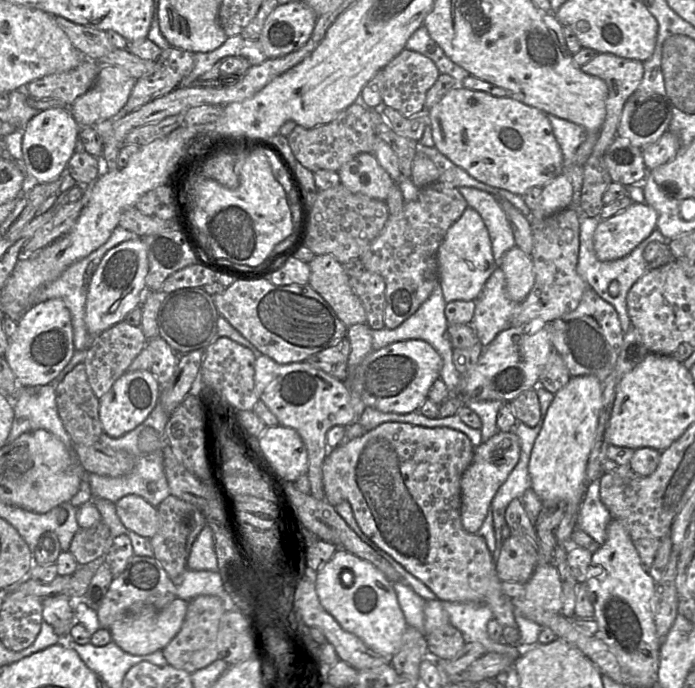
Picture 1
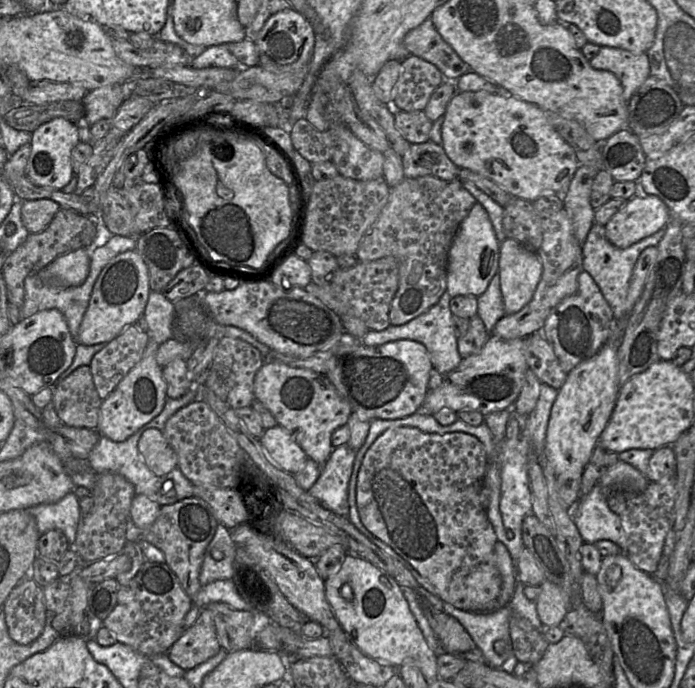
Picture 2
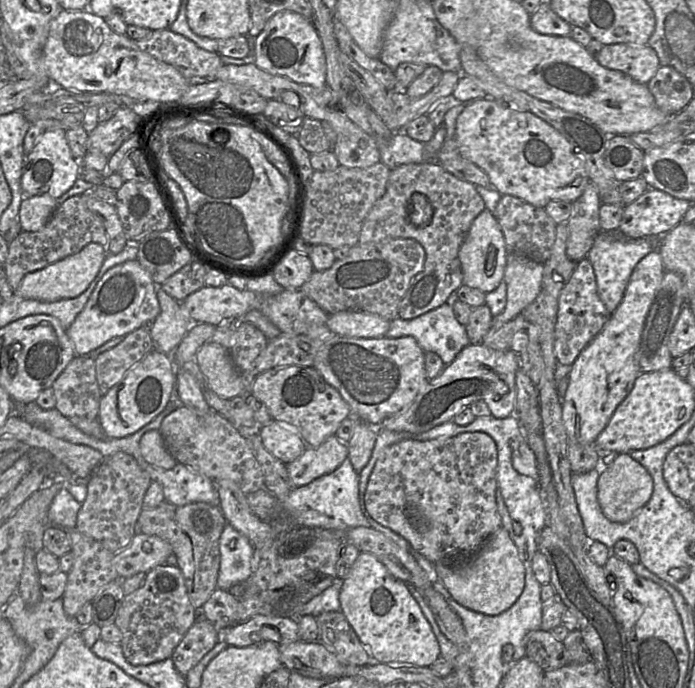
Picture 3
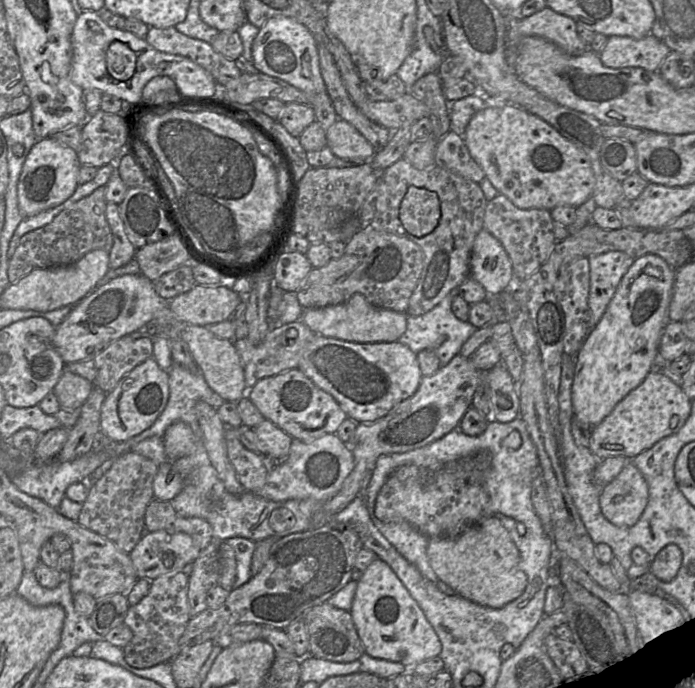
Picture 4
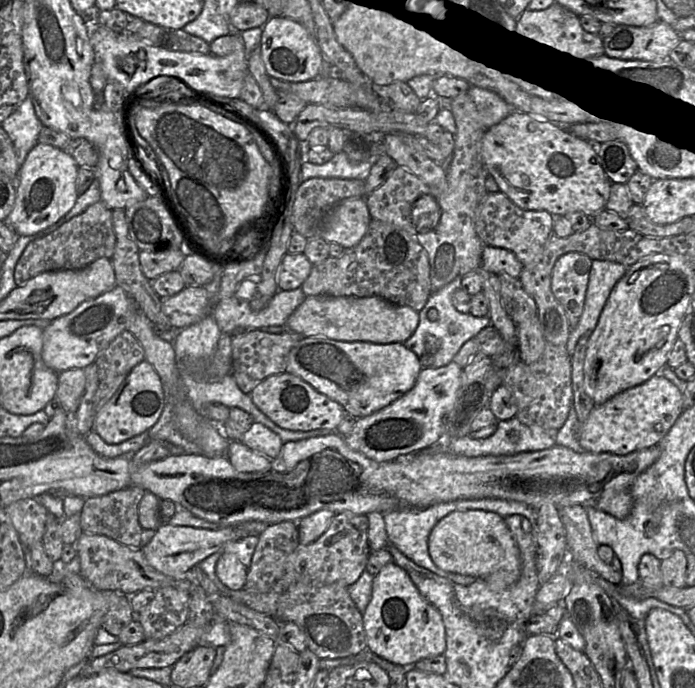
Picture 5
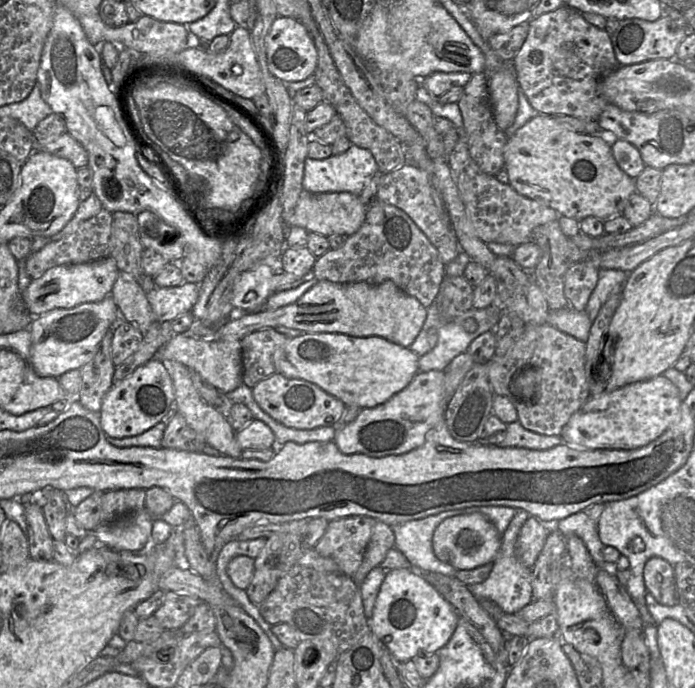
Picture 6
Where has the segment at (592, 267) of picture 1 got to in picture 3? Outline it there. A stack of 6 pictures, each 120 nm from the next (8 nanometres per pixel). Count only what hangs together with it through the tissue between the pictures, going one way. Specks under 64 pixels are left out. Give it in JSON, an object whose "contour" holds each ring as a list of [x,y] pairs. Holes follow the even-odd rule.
{"contour":[[[601,231],[587,254],[596,277],[598,295],[609,314],[621,303],[632,272],[637,263],[648,253],[658,250],[661,237],[629,239],[615,231]]]}

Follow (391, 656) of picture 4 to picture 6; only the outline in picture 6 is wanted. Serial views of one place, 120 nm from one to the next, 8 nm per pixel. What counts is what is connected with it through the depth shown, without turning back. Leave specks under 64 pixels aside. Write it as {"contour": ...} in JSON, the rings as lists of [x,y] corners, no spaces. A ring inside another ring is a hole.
{"contour":[[[395,569],[386,574],[386,577],[381,585],[380,591],[375,601],[373,615],[370,619],[368,619],[369,629],[373,632],[373,634],[382,642],[382,644],[393,654],[393,656],[399,660],[401,663],[405,663],[406,661],[413,660],[420,656],[427,656],[430,654],[437,653],[446,643],[449,641],[451,636],[453,635],[458,621],[459,615],[455,608],[448,602],[438,591],[432,586],[422,575],[421,572],[432,572],[432,571],[422,571],[420,569]]]}

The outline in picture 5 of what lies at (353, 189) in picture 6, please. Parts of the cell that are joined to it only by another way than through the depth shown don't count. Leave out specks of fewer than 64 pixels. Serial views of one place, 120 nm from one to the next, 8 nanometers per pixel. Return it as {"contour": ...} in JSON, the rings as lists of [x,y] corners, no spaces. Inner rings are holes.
{"contour":[[[341,151],[333,154],[324,164],[305,161],[301,165],[301,181],[310,178],[359,179],[365,181],[370,173],[372,163],[369,161],[352,162]]]}

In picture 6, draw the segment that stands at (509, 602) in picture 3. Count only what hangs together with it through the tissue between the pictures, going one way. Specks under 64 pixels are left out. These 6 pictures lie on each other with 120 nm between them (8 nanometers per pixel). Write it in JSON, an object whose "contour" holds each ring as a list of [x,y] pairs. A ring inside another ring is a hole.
{"contour":[[[472,513],[446,518],[435,529],[432,547],[436,557],[457,570],[471,570],[493,562],[500,550],[502,535],[483,514]]]}

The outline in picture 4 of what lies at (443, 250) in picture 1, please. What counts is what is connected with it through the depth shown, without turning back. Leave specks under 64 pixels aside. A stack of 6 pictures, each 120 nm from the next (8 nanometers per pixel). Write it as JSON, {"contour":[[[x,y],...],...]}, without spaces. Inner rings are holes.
{"contour":[[[484,228],[477,234],[470,256],[470,277],[479,282],[486,293],[498,295],[512,280],[513,268],[502,244]]]}

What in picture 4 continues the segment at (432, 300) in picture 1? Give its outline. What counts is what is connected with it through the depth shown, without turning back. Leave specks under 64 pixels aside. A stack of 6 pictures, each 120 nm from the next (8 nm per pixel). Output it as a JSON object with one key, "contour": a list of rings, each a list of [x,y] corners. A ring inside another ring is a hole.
{"contour":[[[458,287],[452,289],[443,300],[429,312],[420,316],[407,316],[407,328],[398,342],[408,346],[415,354],[429,349],[434,351],[441,367],[446,366],[459,354],[462,345],[478,329],[468,321],[460,321],[451,310],[452,300],[458,295]]]}

